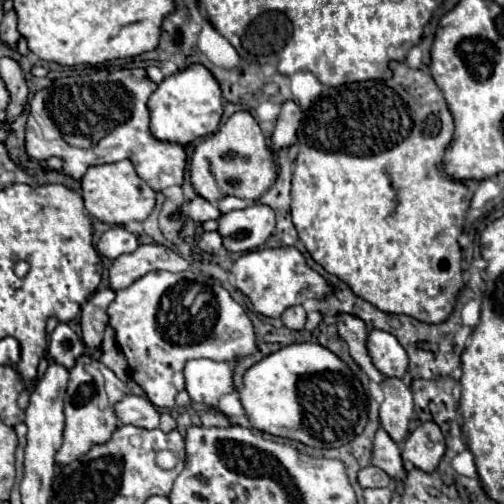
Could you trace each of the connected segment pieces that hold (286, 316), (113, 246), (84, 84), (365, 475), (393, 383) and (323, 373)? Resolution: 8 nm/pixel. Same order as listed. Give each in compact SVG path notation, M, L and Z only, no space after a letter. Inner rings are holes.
M291 306L291 308L287 308L287 312L283 312L281 320L283 320L283 324L287 324L287 328L291 328L291 330L303 330L303 328L305 328L307 314L305 314L303 306Z
M113 226L109 228L97 242L97 250L107 256L109 260L119 258L121 254L127 252L135 252L139 248L139 238L135 234L131 234L127 228L123 226Z
M143 68L133 70L97 70L93 74L85 76L69 76L55 80L49 88L37 92L31 100L31 112L33 124L29 126L29 136L25 134L27 154L37 160L49 160L51 156L63 158L63 172L69 174L75 180L81 180L85 170L97 164L117 162L117 160L131 160L137 174L155 190L161 192L169 186L181 186L183 184L183 170L185 170L185 150L181 144L163 142L151 136L149 132L149 108L147 100L155 92L157 84L147 76Z
M373 464L363 468L359 472L359 486L361 488L379 488L379 486L391 486L391 478L381 470L381 468L375 468Z
M387 378L381 384L385 400L381 404L381 426L395 440L395 444L403 444L409 424L415 418L415 402L411 390L397 378Z
M315 342L289 344L251 366L239 398L253 428L315 448L349 444L369 418L369 398L359 378L339 356Z

